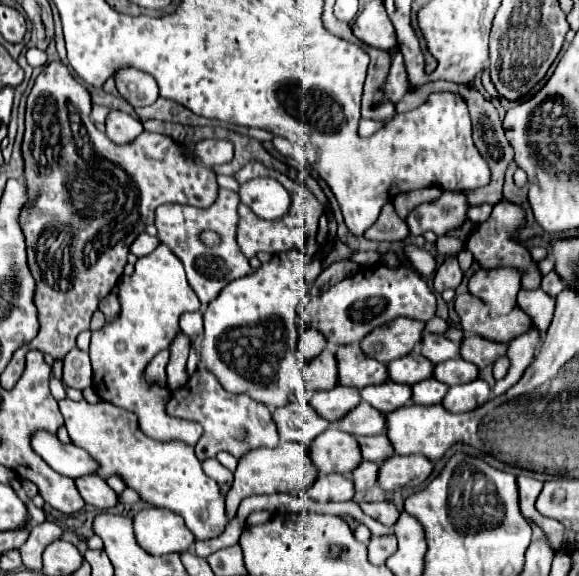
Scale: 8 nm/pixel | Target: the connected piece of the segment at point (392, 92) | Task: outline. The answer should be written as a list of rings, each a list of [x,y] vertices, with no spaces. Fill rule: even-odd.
[[[393,48],[393,50],[389,50],[389,54],[391,54],[391,66],[389,66],[387,80],[383,84],[383,96],[385,96],[385,100],[397,104],[409,90],[409,82],[407,82],[407,72],[403,66],[401,52],[397,48]]]

